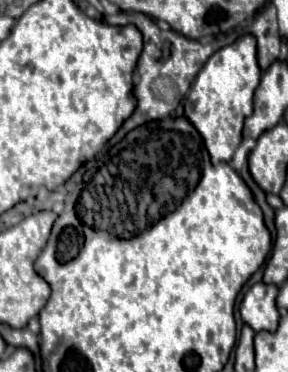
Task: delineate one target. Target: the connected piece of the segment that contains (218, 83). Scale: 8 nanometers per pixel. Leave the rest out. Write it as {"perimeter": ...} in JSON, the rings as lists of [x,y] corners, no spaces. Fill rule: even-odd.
{"perimeter":[[[246,34],[236,44],[214,52],[194,78],[184,102],[184,114],[196,126],[196,130],[200,130],[212,164],[230,162],[234,150],[242,142],[244,120],[252,114],[252,98],[256,86],[260,84],[260,76],[262,70],[256,56],[256,36]]]}

